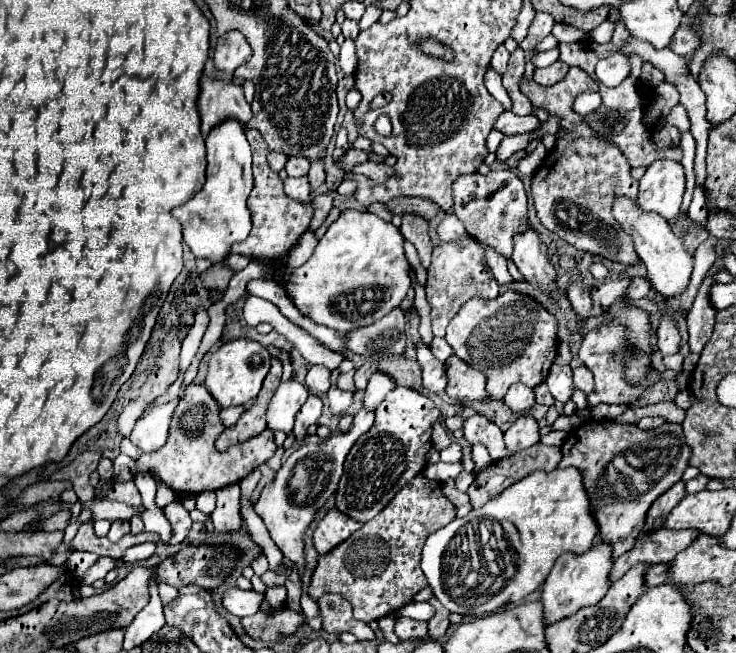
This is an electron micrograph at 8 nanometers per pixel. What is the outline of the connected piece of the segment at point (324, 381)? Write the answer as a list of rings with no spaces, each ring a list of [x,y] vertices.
[[[313,365],[307,373],[307,385],[315,393],[325,393],[325,385],[329,385],[329,369],[321,365]]]

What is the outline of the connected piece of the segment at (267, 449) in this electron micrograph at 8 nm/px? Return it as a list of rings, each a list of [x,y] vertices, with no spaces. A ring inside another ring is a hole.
[[[191,383],[173,411],[169,439],[165,447],[161,447],[161,451],[143,453],[138,471],[144,473],[148,469],[155,469],[161,481],[165,481],[171,489],[181,493],[199,493],[205,489],[217,491],[225,485],[233,485],[245,479],[255,467],[263,465],[267,459],[275,455],[277,445],[275,445],[271,429],[265,429],[257,437],[237,445],[235,449],[227,453],[217,453],[215,439],[225,429],[219,417],[221,407],[217,405],[219,403],[213,399],[213,395],[209,395],[209,391],[203,385]]]

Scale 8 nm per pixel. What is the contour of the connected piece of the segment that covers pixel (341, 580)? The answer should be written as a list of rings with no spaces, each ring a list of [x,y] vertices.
[[[415,475],[395,493],[379,515],[341,545],[319,555],[307,595],[319,599],[325,593],[337,593],[351,603],[355,619],[365,623],[401,609],[417,591],[429,585],[419,567],[423,543],[431,533],[451,523],[455,515],[457,507],[443,495],[441,483]]]

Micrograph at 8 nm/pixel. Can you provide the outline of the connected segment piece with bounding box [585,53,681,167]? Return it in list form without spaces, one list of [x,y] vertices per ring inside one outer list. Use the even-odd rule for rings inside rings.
[[[635,53],[625,55],[625,57],[631,61],[631,73],[629,73],[629,77],[621,85],[617,85],[617,87],[605,87],[605,85],[599,83],[599,93],[603,97],[603,105],[595,113],[589,113],[585,117],[585,121],[603,139],[609,139],[609,141],[615,143],[621,149],[621,153],[627,157],[627,161],[629,161],[631,167],[639,167],[639,165],[647,167],[647,163],[653,163],[655,159],[675,159],[675,161],[681,161],[681,149],[675,147],[675,149],[661,149],[659,151],[655,147],[655,143],[651,139],[653,129],[645,127],[645,121],[643,121],[645,119],[645,107],[649,103],[649,95],[647,95],[647,91],[643,95],[643,85],[639,81],[643,59],[639,55],[635,55]]]

